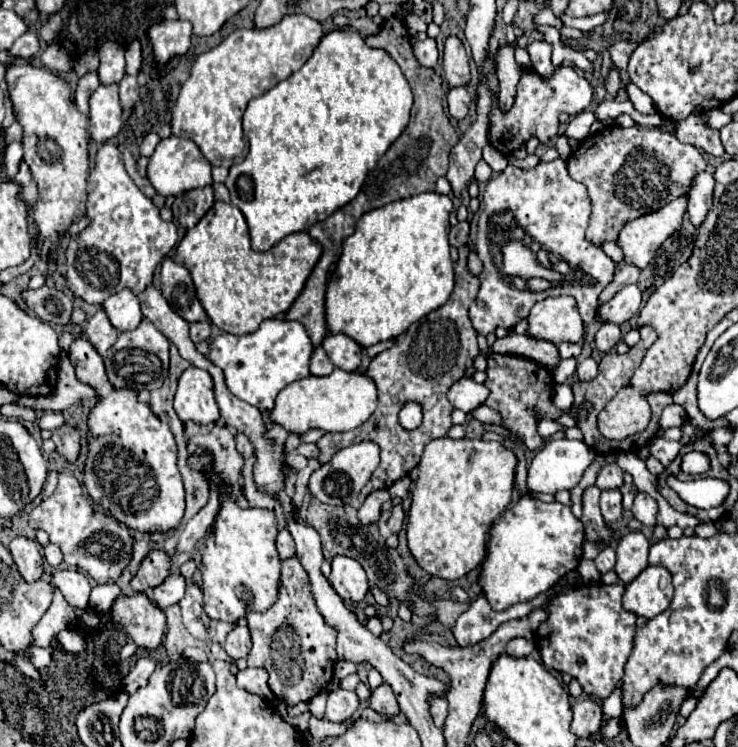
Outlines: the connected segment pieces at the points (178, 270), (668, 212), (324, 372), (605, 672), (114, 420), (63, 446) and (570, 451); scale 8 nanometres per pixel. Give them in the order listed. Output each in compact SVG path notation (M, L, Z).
M165 258L161 266L161 292L169 306L187 322L207 320L201 302L195 296L195 286L189 270L173 258Z
M681 196L653 214L627 222L617 238L617 246L623 250L623 262L633 264L639 270L645 268L653 260L657 248L679 230L685 210L687 196Z
M317 346L315 348L315 352L313 352L313 358L311 358L311 374L313 376L329 376L331 372L333 372L333 364L331 364L331 360L327 358L327 354L325 354L325 350L321 348L321 346Z
M583 584L575 588L563 590L549 606L549 618L537 630L537 648L541 652L543 664L547 668L555 668L559 672L567 672L579 680L583 692L605 700L617 688L619 680L623 678L623 666L629 658L629 650L633 646L635 634L635 614L627 612L621 604L623 598L623 584Z
M85 338L73 340L69 348L69 360L75 368L77 378L83 384L95 388L97 392L97 404L89 412L89 420L87 420L89 432L87 432L87 460L85 460L83 482L89 496L131 530L167 532L177 528L185 512L185 490L183 490L181 474L177 468L177 444L171 428L165 422L161 422L147 404L137 400L135 390L129 390L129 388L119 390L111 386L103 366L103 358L97 354L97 350L91 346L89 340Z
M63 424L61 428L53 430L51 440L55 442L57 452L59 452L65 460L73 462L73 460L79 456L79 432L77 432L77 428L71 428L71 426Z
M567 438L549 440L535 452L531 460L527 488L531 492L545 492L545 494L555 494L559 490L571 490L581 480L583 472L591 466L593 460L595 460L595 454L593 450L589 450L589 446L585 446L583 440L567 440Z

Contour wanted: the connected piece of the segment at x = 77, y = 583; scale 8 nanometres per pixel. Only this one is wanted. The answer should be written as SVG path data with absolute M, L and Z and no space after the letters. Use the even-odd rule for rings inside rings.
M57 570L53 574L43 574L43 578L55 586L57 590L61 590L63 598L67 600L67 604L71 608L87 608L89 606L89 592L91 586L87 582L87 578L83 574L79 574L77 570Z

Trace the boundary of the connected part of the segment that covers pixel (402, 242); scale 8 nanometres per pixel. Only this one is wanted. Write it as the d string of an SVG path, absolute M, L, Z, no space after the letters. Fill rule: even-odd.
M423 192L363 214L355 232L343 242L343 254L327 286L327 328L333 334L349 334L357 344L369 348L377 342L399 336L409 328L409 324L417 322L417 318L423 318L437 306L443 306L453 290L453 260L449 256L451 210L453 202L449 196L439 192Z

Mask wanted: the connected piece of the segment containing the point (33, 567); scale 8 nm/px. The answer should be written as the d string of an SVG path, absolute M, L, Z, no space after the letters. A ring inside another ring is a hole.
M17 536L9 544L13 560L15 560L21 576L25 578L25 582L35 582L43 574L43 556L41 556L39 548L41 548L39 542L33 542L23 536Z

